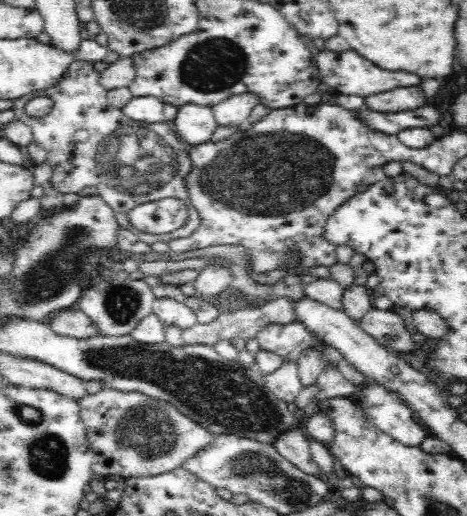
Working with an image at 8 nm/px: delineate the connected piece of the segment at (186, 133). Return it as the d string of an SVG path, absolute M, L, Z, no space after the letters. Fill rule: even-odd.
M197 104L179 107L172 126L175 137L193 146L210 141L217 127L212 108Z

